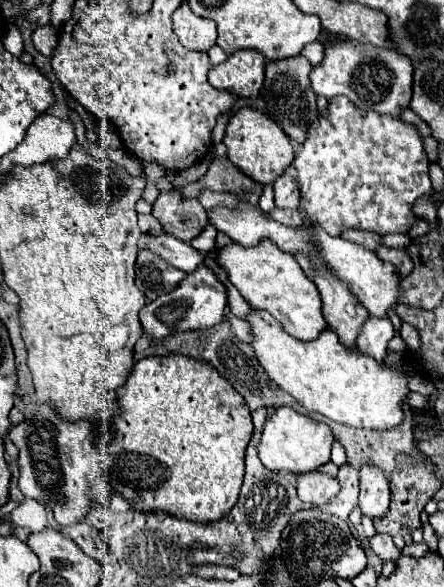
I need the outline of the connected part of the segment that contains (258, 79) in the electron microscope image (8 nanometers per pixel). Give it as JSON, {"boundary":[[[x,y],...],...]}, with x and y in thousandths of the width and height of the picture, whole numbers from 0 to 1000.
{"boundary":[[[529,89],[511,106],[475,116],[471,143],[534,167],[574,167],[592,147],[597,102],[588,89]]]}

